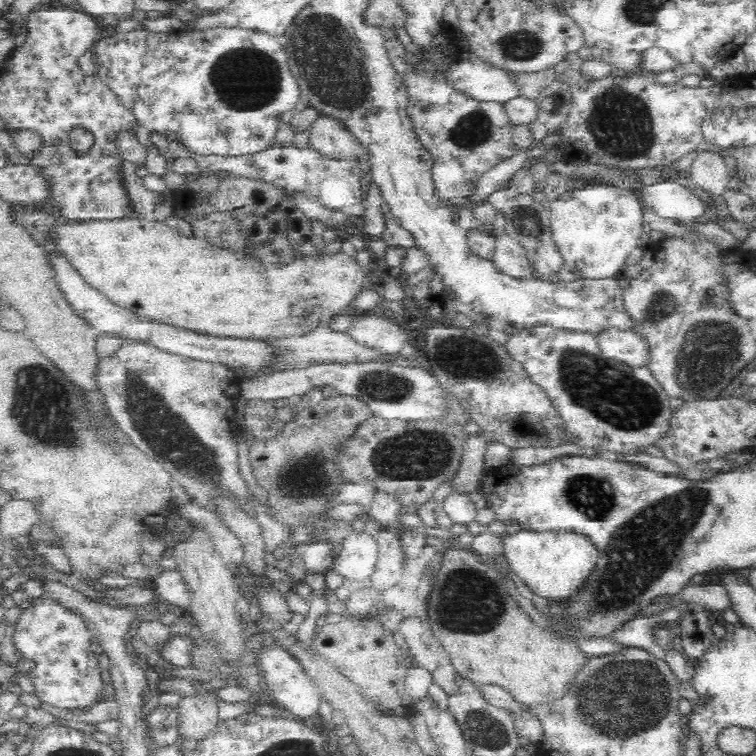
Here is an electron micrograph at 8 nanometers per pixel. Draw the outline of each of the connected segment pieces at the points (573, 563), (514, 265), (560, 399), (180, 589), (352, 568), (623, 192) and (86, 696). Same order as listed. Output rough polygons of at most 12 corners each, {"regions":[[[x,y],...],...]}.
{"regions":[[[586,533],[500,534],[510,568],[543,598],[571,593],[591,572]],[[505,230],[494,233],[491,262],[513,278],[532,266],[521,244]],[[552,325],[505,347],[576,444],[634,452],[673,407],[650,368]],[[177,568],[155,578],[159,600],[187,608],[189,592]],[[364,530],[344,540],[332,569],[362,580],[374,572],[376,536]],[[585,181],[548,206],[566,266],[612,279],[646,244],[638,191]],[[32,599],[12,645],[43,706],[106,700],[81,616]]]}

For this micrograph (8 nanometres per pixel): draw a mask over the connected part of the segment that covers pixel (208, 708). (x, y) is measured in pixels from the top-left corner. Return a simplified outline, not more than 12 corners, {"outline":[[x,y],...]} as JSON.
{"outline":[[204,691],[180,700],[180,740],[200,740],[220,720]]}

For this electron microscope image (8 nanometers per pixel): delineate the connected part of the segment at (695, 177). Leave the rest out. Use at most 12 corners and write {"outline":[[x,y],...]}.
{"outline":[[718,153],[694,156],[688,178],[712,198],[724,197],[730,180]]}

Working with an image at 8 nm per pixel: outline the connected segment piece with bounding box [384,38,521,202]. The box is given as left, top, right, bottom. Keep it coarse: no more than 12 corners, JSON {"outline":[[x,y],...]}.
{"outline":[[406,63],[407,113],[435,159],[440,200],[466,198],[518,155],[504,103],[456,89],[450,70]]}

